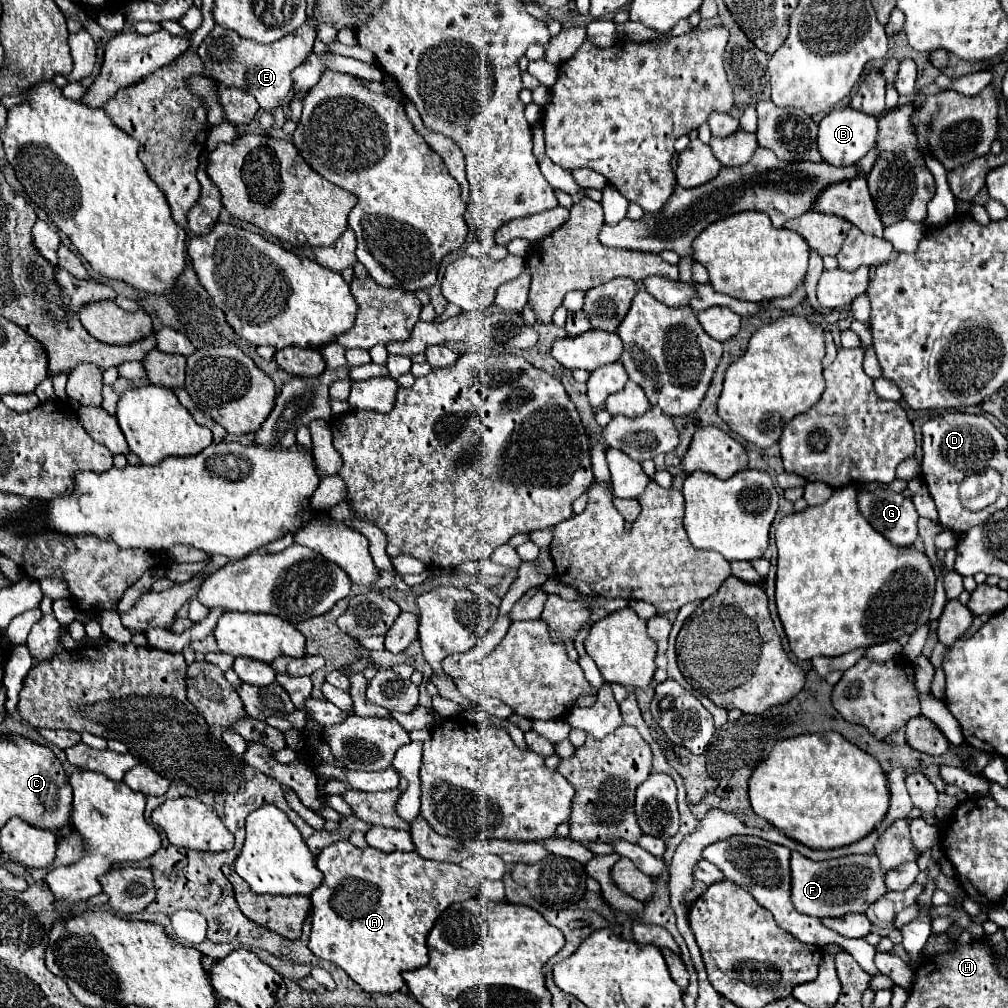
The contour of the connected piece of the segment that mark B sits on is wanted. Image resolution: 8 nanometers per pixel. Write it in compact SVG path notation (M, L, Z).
M843 107L831 111L821 119L819 133L817 133L817 147L825 163L835 167L849 167L855 165L863 155L867 155L875 147L875 133L877 133L875 117L855 111L851 107Z

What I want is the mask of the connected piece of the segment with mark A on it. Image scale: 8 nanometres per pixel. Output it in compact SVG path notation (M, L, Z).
M343 839L343 841L337 841L337 843L331 843L327 849L323 849L319 855L317 855L317 869L323 873L323 881L321 885L313 891L311 895L311 905L313 905L313 929L311 929L311 937L309 937L309 949L313 951L313 955L317 959L325 959L325 961L331 961L335 965L339 965L363 991L367 993L393 993L393 991L399 991L403 987L403 977L401 973L403 971L413 971L417 967L423 967L427 961L429 961L429 955L427 955L427 945L425 945L425 939L427 939L427 933L431 931L435 919L455 901L465 901L469 899L471 895L475 895L479 889L477 889L477 883L473 881L473 889L467 885L467 877L465 877L465 869L455 865L455 863L445 863L445 861L431 861L431 859L423 859L419 857L415 851L411 853L403 853L403 851L395 851L395 853L383 853L375 847L367 847L367 849L359 849L355 847L349 839Z

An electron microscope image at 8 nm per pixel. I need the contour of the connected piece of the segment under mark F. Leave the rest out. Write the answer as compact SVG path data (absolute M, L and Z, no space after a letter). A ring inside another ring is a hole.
M791 851L791 901L799 913L811 917L841 917L845 913L865 913L871 903L875 903L887 889L883 885L885 873L879 869L879 859L875 855L847 855L829 861L811 861L797 851Z

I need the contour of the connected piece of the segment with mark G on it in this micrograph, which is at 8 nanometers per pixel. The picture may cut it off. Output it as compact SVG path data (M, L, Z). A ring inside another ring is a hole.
M859 489L859 509L865 515L865 519L893 545L897 547L911 547L913 541L917 539L917 511L911 503L911 499L903 493L893 493L893 491L875 491L875 493L865 493Z

